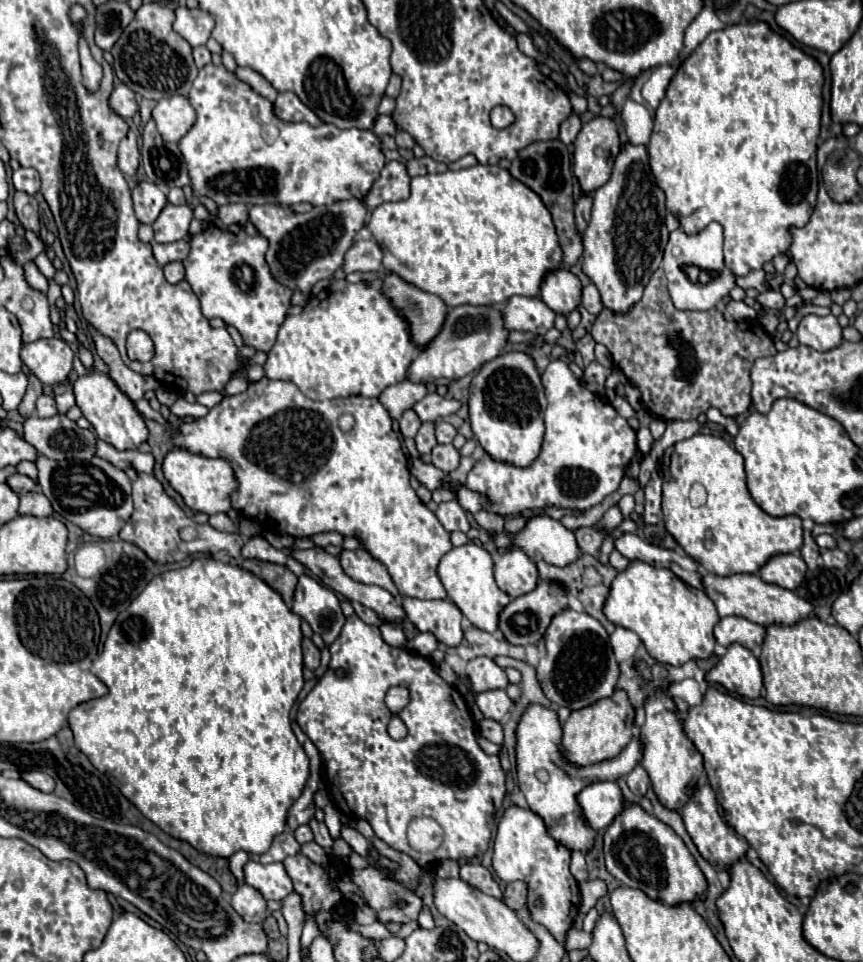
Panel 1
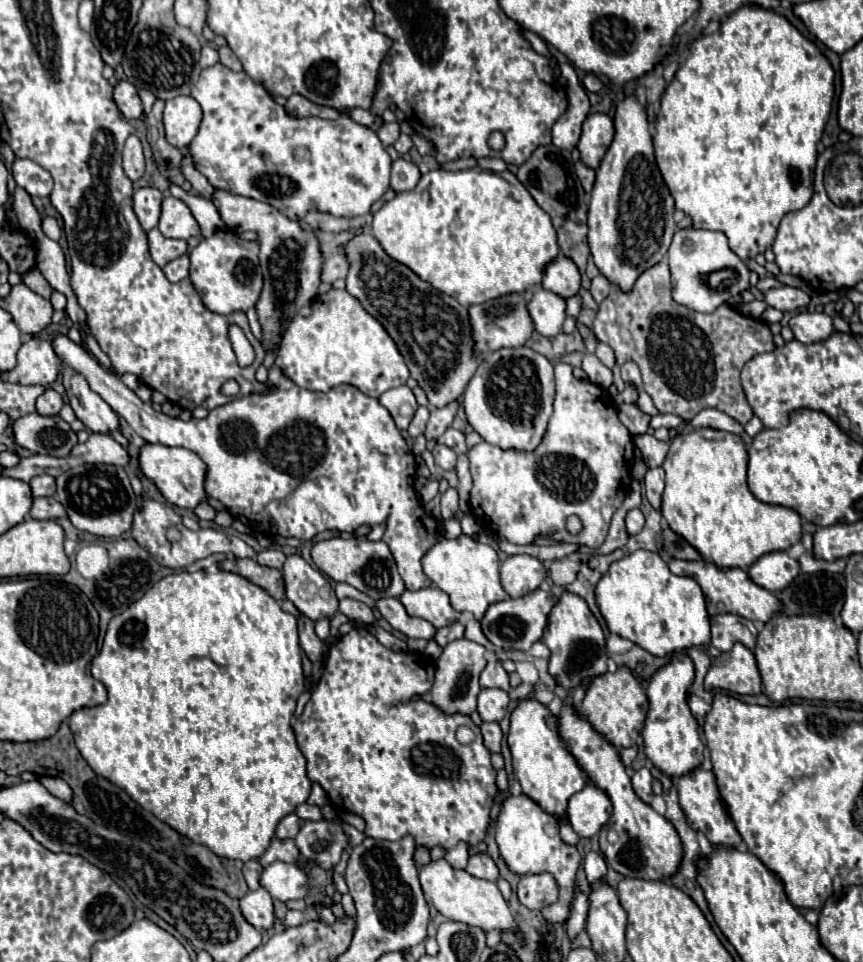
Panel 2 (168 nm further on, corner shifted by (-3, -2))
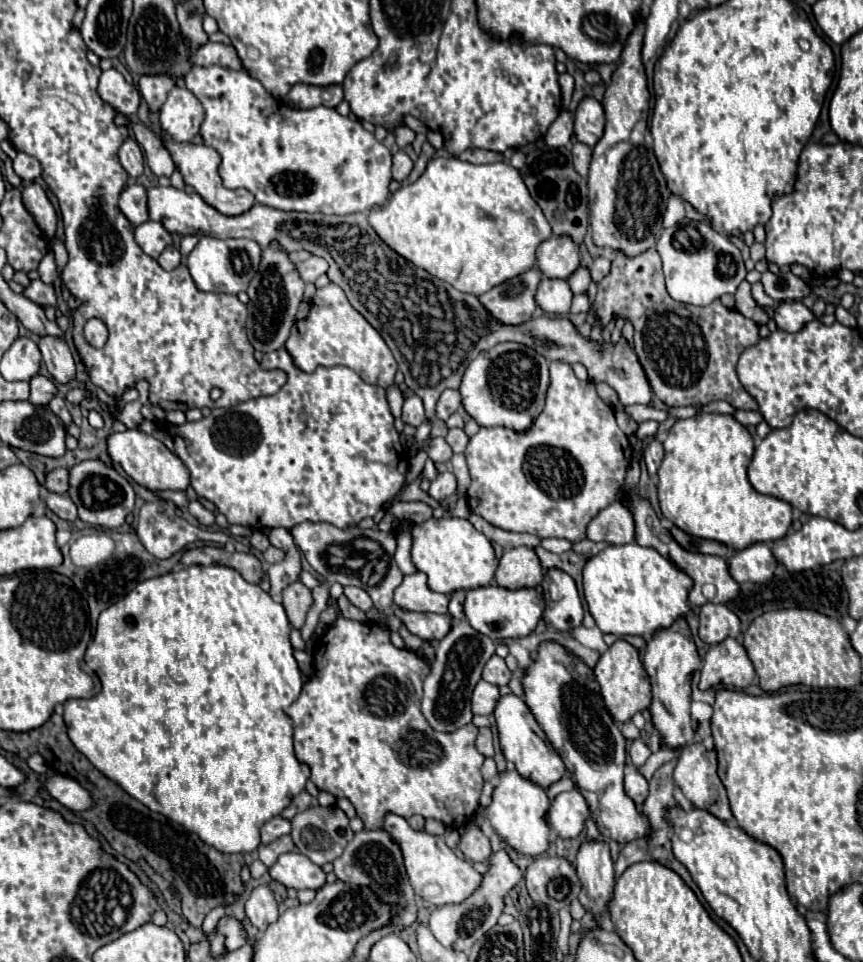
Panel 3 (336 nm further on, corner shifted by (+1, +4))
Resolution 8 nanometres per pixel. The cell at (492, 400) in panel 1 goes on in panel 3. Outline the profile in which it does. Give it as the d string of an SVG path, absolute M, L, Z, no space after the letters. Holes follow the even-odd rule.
M499 343L481 353L467 367L461 381L465 411L483 427L503 425L515 431L531 427L535 413L543 411L545 393L549 387L549 363L535 349L519 343Z

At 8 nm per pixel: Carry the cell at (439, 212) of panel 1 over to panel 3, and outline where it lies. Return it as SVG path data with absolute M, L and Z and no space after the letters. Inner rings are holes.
M435 157L427 163L427 169L415 183L399 187L385 207L371 209L369 221L381 241L387 241L391 249L401 257L407 257L415 267L447 281L457 291L473 293L477 297L495 285L533 269L539 243L551 237L551 225L547 225L543 211L527 193L519 171L505 161L493 163L493 167L483 167L459 161L457 157Z

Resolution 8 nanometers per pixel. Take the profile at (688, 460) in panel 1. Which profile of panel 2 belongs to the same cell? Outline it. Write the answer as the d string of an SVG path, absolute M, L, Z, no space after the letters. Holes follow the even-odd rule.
M695 429L681 433L673 439L663 469L667 473L661 507L663 517L677 535L687 539L707 561L715 563L719 569L747 569L751 563L755 563L755 559L759 559L759 555L765 555L767 551L785 551L801 541L801 517L793 509L767 505L751 495L745 479L747 451L737 435L715 429Z

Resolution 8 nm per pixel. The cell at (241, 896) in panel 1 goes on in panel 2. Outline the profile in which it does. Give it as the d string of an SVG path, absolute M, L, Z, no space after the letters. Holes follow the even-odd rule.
M259 887L257 891L249 891L239 901L241 913L255 929L271 929L273 927L273 901L267 889Z

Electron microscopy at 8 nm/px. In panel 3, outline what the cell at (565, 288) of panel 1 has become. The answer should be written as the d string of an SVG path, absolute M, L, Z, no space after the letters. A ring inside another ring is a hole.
M571 237L545 239L537 249L537 267L553 279L567 279L581 263L579 245Z

